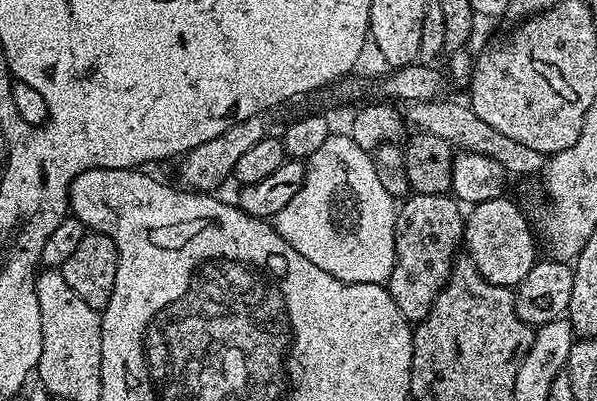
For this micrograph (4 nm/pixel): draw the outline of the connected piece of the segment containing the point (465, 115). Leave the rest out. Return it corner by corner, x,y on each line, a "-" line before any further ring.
449,100
410,101
403,109
404,120
414,130
439,135
439,139
447,139
454,150
487,155
487,159
504,167
506,174
518,173
521,177
529,177
532,173
540,174
544,170
546,154
534,151
532,147
526,147
523,143
515,143
515,139
507,139
507,135
495,131
495,127
483,123
483,119
479,119
479,115
475,115
475,111
470,109
464,100

